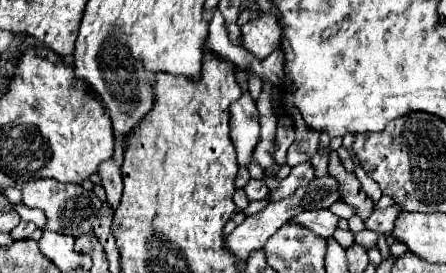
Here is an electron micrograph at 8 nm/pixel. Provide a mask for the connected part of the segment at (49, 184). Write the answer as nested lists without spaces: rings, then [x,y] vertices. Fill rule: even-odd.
[[[40,179],[40,181],[28,181],[22,187],[22,201],[28,207],[42,209],[48,217],[46,231],[56,231],[72,237],[82,237],[84,233],[92,233],[94,221],[98,219],[98,211],[102,207],[102,201],[92,193],[86,191],[82,185],[72,185],[72,183],[60,183],[54,179]]]

